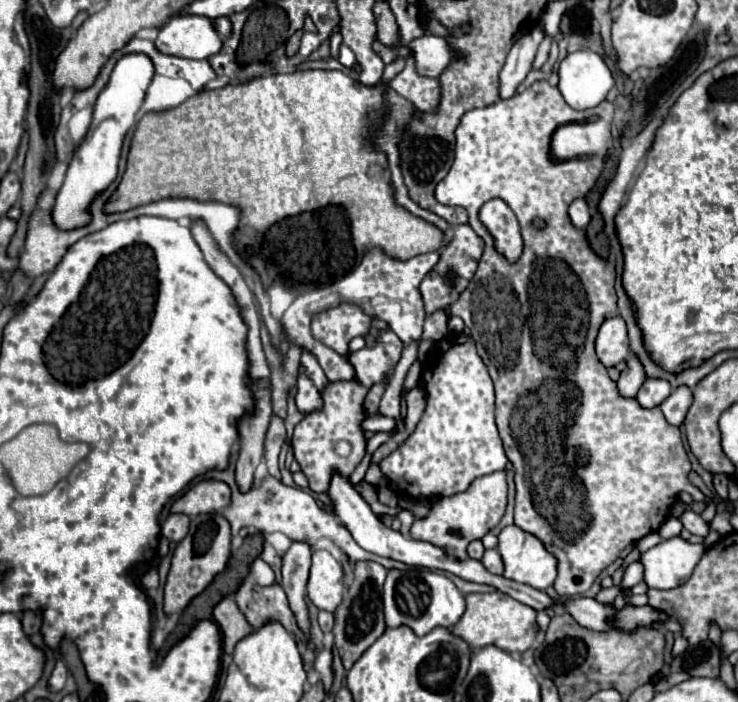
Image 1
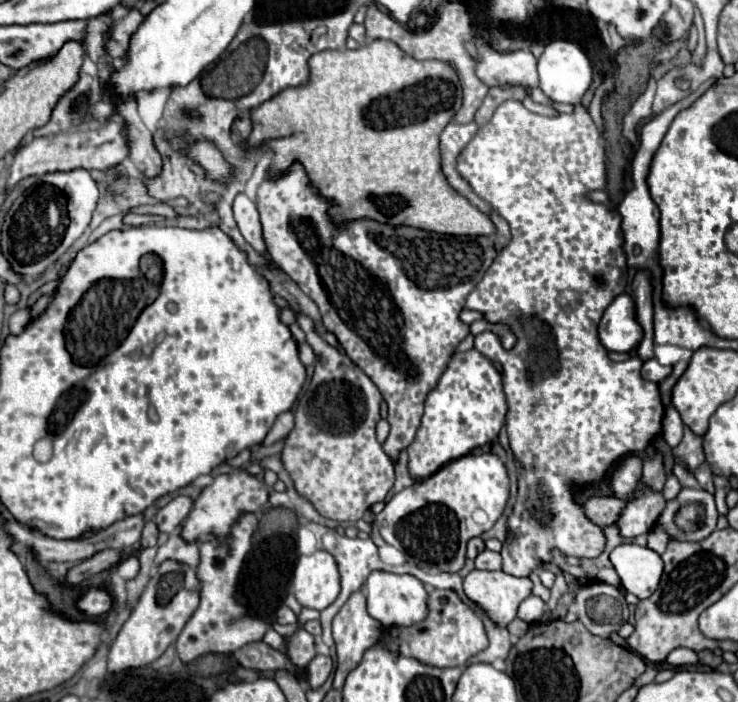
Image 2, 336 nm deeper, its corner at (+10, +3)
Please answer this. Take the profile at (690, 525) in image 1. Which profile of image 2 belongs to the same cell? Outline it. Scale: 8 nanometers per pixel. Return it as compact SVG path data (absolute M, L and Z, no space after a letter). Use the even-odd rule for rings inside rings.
M669 474L667 476L667 482L663 486L663 496L669 500L669 498L675 498L677 496L677 490L681 490L681 484L679 480L675 478L675 474Z

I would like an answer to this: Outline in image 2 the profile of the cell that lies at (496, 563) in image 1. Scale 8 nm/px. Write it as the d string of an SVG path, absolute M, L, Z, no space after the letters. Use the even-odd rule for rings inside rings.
M483 550L475 558L475 568L477 570L501 570L501 554L491 552L491 550Z

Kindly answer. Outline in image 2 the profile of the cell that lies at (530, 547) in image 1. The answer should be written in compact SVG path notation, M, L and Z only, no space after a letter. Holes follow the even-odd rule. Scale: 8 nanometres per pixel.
M473 570L463 578L465 596L501 628L517 616L517 606L531 594L531 588L529 578L513 578L501 570Z

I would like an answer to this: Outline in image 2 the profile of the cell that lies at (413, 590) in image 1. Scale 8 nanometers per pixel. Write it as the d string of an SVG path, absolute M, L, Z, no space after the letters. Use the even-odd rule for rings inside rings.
M373 572L365 582L365 596L367 596L367 612L385 628L389 626L411 626L413 622L421 622L427 614L425 598L427 588L409 574L389 574L389 572Z

